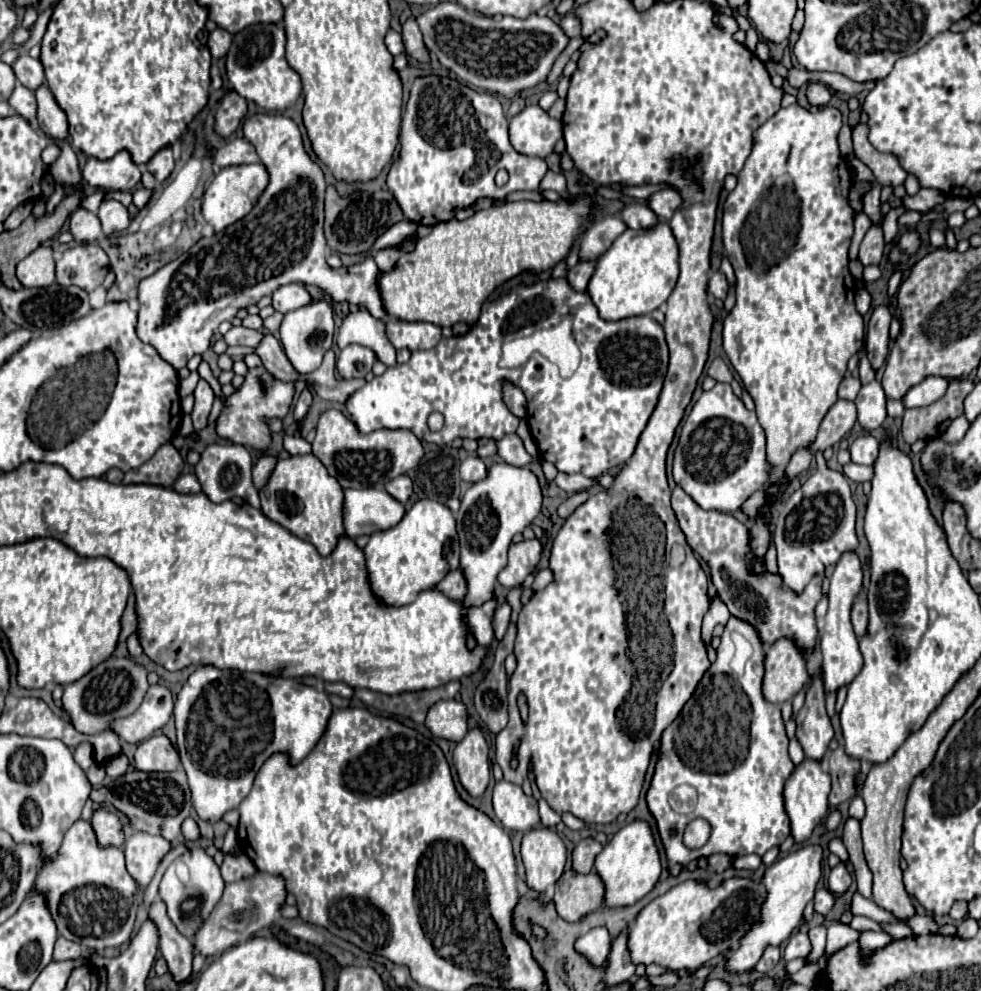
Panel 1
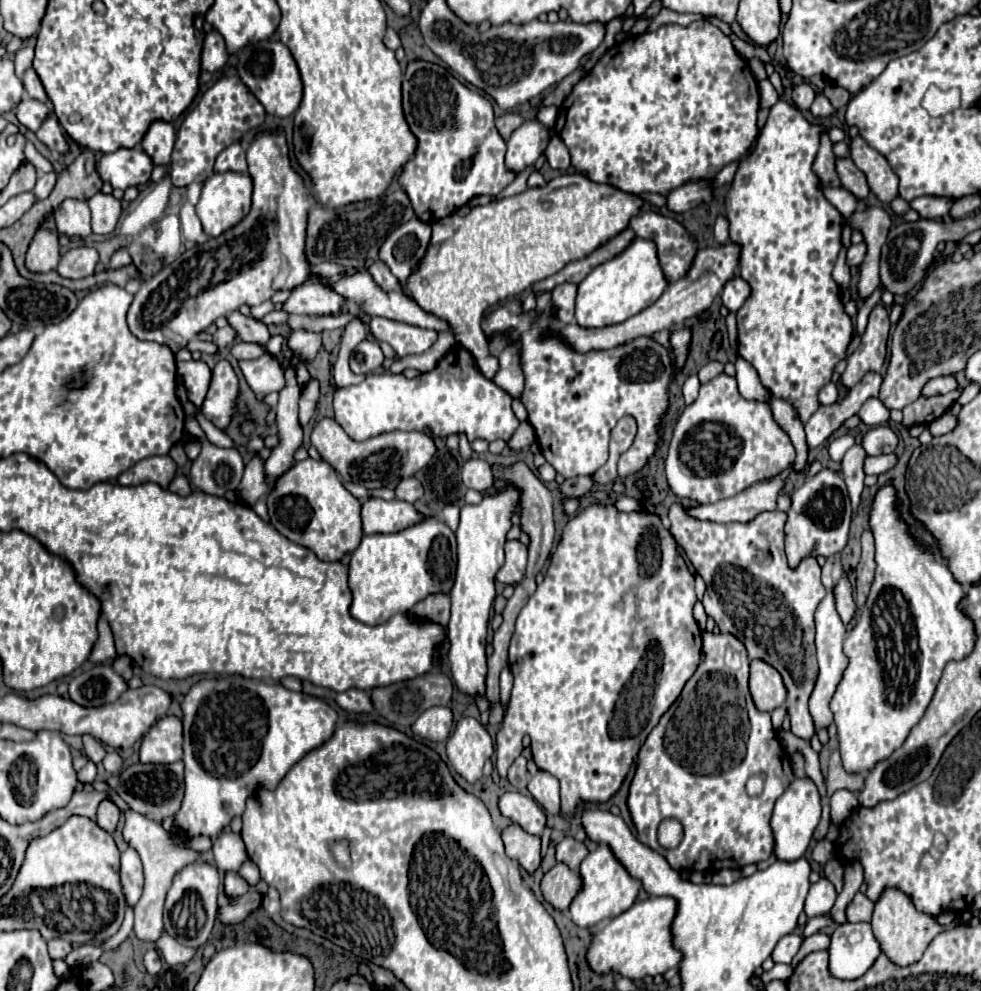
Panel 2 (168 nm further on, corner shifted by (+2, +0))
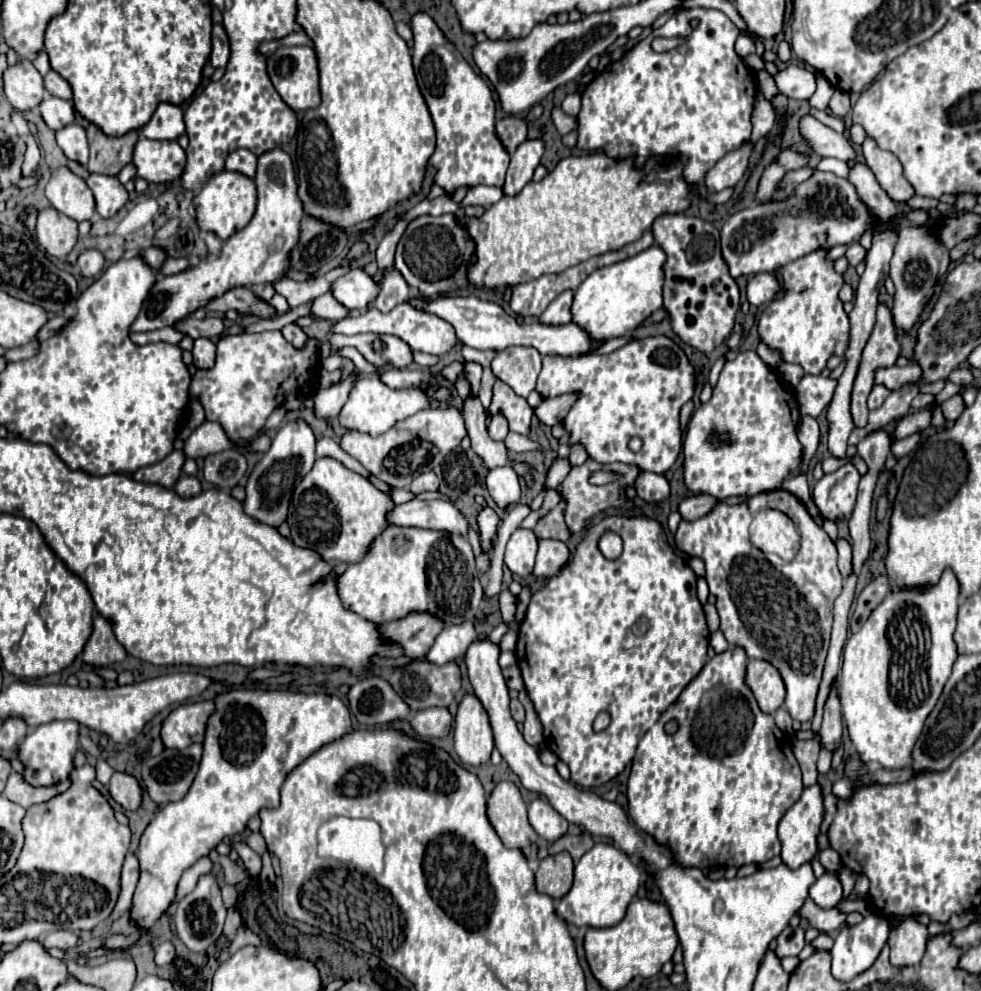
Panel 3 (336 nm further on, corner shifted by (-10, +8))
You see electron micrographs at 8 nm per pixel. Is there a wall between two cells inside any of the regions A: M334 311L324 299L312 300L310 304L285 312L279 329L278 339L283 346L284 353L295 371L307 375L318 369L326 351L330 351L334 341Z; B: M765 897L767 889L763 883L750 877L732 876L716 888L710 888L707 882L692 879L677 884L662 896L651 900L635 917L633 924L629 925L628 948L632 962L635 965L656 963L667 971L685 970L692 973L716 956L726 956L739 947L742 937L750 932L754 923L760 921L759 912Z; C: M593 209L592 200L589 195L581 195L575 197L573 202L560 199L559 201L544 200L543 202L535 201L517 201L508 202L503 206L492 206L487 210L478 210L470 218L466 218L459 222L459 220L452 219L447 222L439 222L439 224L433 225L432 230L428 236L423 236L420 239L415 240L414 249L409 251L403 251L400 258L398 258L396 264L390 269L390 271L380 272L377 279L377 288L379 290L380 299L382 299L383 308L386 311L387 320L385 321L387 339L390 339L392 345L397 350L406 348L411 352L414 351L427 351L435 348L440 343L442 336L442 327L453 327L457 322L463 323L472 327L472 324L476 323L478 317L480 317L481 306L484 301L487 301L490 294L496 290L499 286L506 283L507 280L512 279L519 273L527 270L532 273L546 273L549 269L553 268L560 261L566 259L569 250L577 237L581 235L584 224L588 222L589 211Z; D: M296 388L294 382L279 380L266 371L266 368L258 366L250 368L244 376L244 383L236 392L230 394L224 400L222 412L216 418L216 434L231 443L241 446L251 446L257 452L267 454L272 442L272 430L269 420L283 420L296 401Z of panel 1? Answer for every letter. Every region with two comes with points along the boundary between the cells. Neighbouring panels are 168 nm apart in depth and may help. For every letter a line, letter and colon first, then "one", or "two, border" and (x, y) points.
A: one
B: one
C: two, border (388, 318), (391, 316), (404, 321), (427, 321), (441, 327)
D: one

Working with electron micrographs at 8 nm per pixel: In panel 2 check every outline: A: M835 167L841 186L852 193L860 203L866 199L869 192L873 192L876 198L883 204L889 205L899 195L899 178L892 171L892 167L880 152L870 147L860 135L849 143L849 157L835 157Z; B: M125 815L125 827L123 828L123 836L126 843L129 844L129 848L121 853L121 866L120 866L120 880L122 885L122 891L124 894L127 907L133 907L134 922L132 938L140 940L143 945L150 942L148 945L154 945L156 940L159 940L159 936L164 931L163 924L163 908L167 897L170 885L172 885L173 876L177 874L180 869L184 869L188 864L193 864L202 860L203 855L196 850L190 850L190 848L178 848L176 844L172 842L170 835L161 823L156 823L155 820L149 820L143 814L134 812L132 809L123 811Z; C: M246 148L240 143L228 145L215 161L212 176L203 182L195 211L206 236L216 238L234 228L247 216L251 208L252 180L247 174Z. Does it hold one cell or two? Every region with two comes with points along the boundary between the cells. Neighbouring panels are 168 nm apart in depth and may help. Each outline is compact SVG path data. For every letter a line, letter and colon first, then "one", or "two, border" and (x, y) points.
A: two, border (849, 156), (865, 176), (867, 185), (871, 190)
B: two, border (129, 847), (140, 858), (144, 878), (142, 893), (133, 907)
C: two, border (214, 172), (237, 171), (239, 173), (246, 173)

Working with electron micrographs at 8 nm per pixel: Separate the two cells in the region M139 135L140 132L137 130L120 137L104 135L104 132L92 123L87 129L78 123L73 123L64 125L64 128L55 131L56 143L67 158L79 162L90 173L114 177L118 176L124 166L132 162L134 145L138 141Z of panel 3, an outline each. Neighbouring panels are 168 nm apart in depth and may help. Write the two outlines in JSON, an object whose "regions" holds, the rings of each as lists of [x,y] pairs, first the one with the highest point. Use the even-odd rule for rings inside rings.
{"regions":[[[[78,123],[67,124],[61,130],[55,131],[55,139],[67,158],[85,167],[89,160],[87,129]]],[[[96,125],[87,128],[89,141],[89,160],[85,165],[90,173],[100,173],[117,177],[120,170],[132,162],[134,145],[140,132],[133,130],[124,136],[104,135]]]]}

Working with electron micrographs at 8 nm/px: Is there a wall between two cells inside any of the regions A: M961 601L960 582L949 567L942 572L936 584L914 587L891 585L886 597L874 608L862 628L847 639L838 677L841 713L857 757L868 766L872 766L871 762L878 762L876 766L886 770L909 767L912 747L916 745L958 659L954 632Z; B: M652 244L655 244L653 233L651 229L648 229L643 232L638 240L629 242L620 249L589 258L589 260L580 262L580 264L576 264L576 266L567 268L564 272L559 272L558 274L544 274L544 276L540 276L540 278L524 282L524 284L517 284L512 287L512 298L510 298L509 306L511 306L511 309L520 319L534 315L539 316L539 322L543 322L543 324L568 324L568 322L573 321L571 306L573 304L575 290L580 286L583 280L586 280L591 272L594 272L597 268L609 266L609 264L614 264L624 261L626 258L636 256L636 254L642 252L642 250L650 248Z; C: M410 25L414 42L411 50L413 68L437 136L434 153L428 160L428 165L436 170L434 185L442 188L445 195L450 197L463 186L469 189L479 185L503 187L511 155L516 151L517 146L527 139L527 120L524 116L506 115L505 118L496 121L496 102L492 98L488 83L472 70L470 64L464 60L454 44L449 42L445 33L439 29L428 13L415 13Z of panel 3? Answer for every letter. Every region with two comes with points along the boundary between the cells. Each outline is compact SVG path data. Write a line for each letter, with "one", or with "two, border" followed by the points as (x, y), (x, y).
A: one
B: two, border (574, 290), (571, 288), (564, 289), (539, 316)
C: two, border (496, 121), (495, 132), (510, 155)

